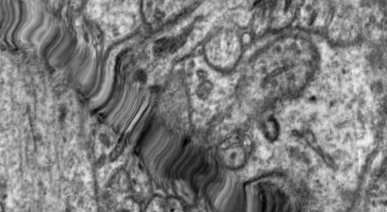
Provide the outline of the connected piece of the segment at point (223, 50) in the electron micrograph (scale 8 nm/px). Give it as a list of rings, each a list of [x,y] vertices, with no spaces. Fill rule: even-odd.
[[[230,29],[219,30],[202,45],[201,52],[213,68],[230,72],[242,57],[248,36],[252,34]]]

